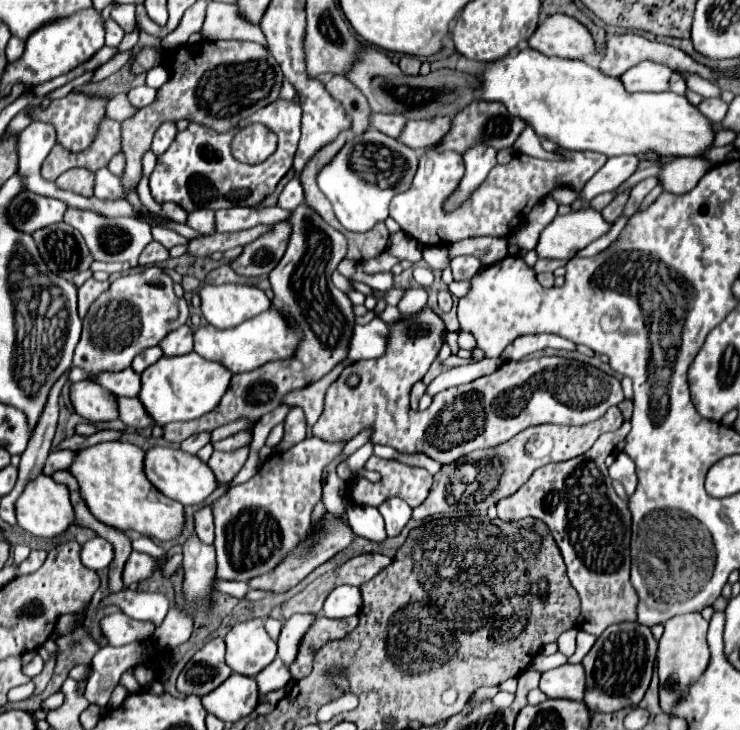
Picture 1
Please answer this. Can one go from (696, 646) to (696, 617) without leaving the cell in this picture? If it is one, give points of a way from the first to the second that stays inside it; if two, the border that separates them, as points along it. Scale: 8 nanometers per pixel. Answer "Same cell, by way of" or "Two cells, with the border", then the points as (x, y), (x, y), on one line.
Same cell, by way of (692, 632)

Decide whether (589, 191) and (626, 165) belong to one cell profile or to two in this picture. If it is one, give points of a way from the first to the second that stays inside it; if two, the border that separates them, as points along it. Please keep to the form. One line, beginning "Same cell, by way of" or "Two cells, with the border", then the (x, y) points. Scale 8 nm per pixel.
Same cell, by way of (609, 183)

